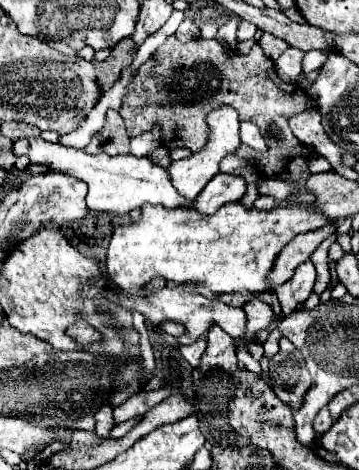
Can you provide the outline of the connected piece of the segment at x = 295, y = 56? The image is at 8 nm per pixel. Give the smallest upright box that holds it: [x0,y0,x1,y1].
[275,47,303,83]

